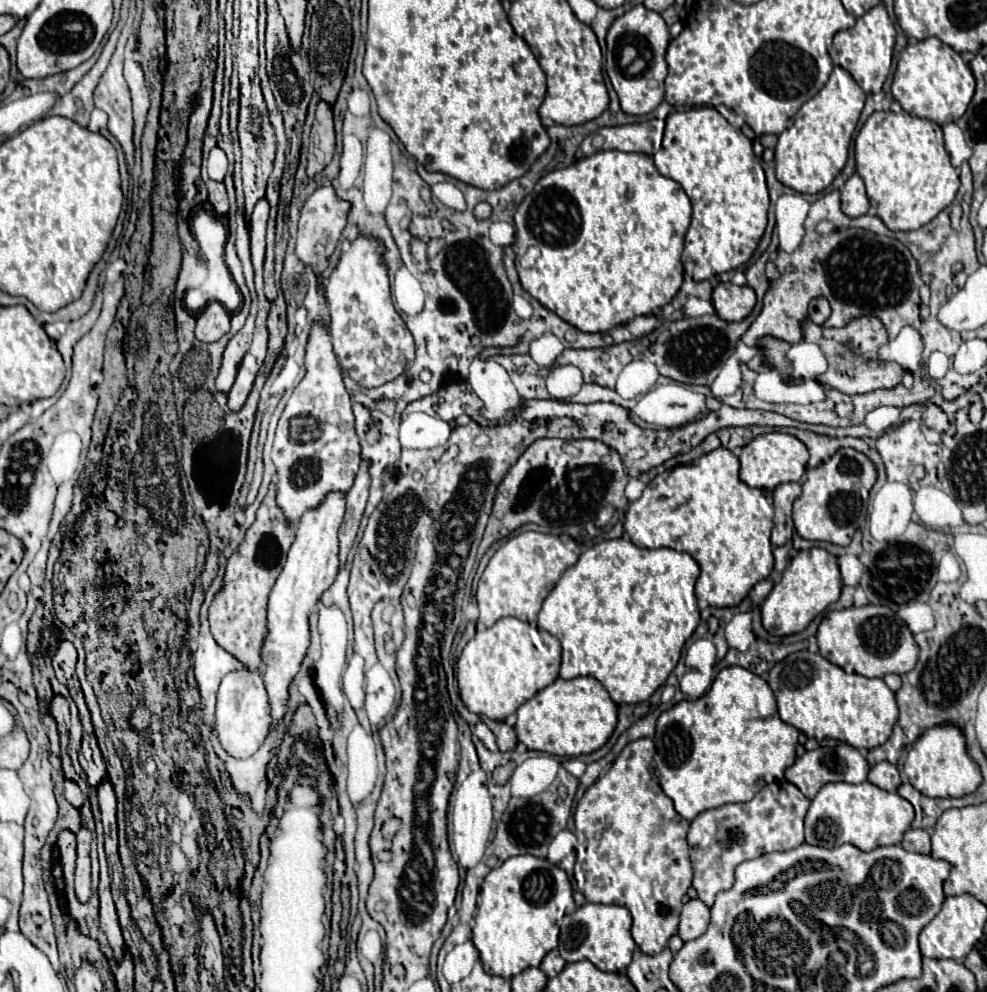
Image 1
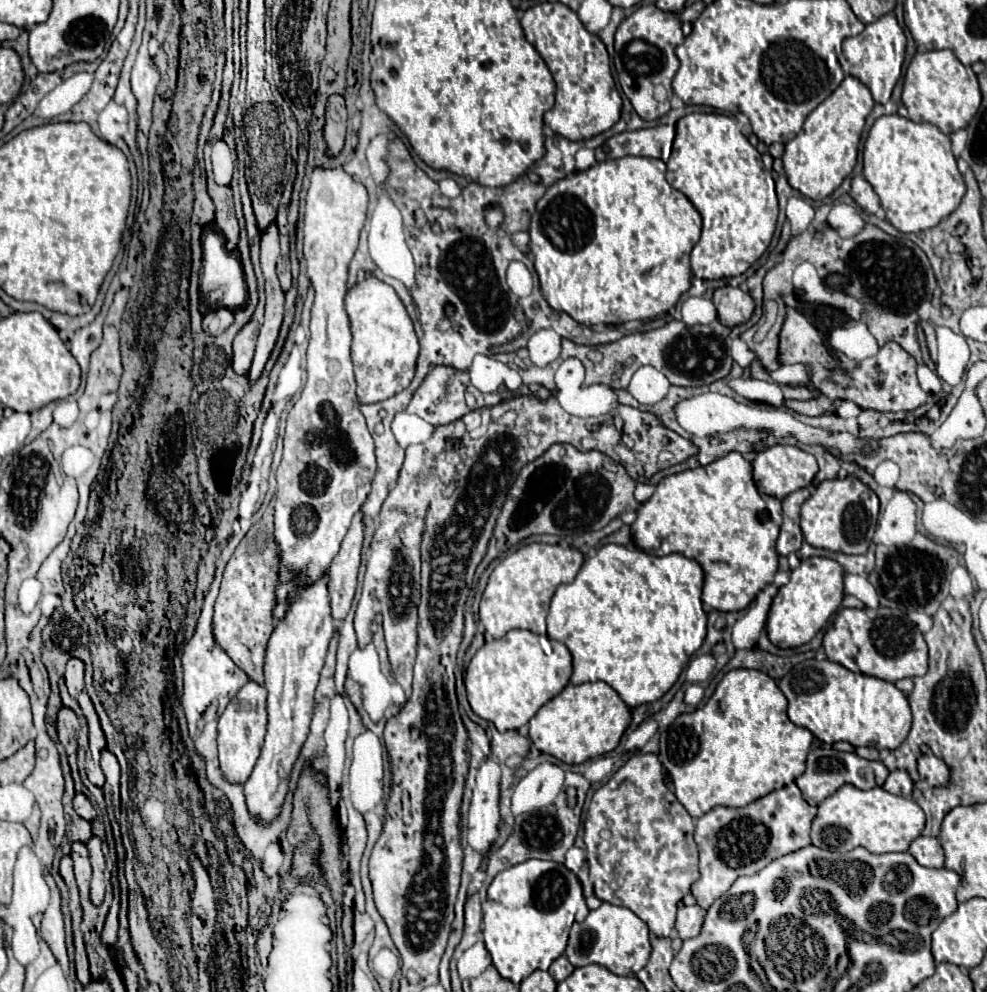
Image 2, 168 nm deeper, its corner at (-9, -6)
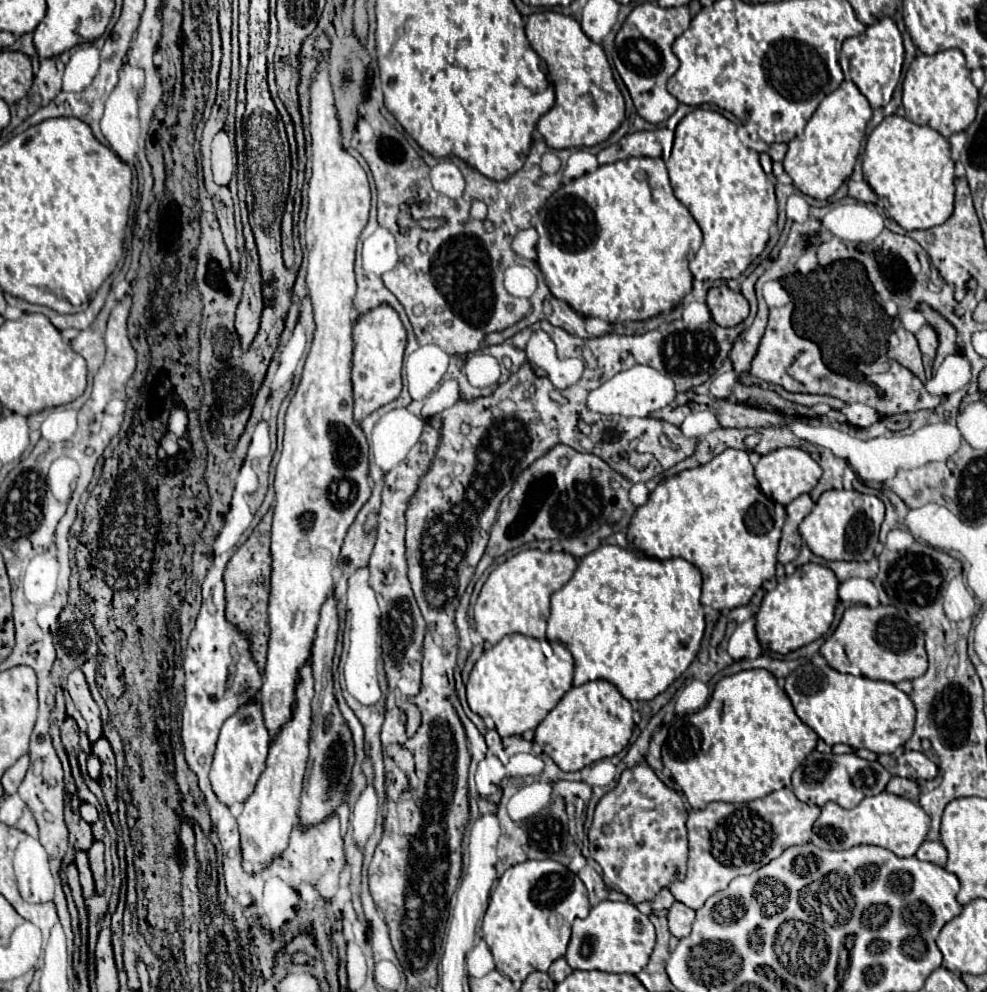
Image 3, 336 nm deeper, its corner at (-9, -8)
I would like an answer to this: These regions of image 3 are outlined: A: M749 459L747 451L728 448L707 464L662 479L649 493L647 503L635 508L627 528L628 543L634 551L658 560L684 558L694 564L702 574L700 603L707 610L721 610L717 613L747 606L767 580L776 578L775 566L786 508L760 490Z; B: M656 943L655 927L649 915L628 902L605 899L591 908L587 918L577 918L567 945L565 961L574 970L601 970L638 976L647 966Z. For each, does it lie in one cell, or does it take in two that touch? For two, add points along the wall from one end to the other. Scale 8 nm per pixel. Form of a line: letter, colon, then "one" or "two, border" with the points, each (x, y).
A: one
B: one

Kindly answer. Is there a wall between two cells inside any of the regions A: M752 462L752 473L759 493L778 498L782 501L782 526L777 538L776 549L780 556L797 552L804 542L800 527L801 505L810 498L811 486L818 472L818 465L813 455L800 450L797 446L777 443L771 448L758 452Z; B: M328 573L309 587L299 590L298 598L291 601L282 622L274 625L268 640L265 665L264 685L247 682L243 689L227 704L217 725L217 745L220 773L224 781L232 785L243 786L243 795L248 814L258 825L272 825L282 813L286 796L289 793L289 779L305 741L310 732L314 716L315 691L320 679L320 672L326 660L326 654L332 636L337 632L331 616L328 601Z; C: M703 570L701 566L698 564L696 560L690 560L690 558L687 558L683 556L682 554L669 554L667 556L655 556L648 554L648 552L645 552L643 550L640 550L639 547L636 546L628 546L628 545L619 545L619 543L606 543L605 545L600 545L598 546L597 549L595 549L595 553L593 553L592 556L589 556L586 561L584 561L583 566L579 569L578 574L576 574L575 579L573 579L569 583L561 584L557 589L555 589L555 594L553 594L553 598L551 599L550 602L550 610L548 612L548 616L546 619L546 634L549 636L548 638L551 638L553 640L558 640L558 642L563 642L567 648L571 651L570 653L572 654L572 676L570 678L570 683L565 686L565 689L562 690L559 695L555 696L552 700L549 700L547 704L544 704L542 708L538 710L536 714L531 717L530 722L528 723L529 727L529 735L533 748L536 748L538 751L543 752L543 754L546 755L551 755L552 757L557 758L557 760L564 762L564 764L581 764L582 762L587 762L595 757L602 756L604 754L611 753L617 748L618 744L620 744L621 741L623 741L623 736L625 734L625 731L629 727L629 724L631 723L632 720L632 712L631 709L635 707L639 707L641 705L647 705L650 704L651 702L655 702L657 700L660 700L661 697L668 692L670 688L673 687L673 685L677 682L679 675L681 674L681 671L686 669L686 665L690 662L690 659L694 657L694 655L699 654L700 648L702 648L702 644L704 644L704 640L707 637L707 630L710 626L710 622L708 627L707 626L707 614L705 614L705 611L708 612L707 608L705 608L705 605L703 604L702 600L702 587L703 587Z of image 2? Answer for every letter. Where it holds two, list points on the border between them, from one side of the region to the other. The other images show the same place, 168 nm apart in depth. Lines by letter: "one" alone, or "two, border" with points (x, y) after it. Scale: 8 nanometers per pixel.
A: two, border (810, 488), (806, 486), (795, 489), (781, 500)
B: two, border (264, 685), (267, 692), (267, 727), (260, 754), (244, 785)
C: two, border (570, 683), (605, 681), (630, 709)

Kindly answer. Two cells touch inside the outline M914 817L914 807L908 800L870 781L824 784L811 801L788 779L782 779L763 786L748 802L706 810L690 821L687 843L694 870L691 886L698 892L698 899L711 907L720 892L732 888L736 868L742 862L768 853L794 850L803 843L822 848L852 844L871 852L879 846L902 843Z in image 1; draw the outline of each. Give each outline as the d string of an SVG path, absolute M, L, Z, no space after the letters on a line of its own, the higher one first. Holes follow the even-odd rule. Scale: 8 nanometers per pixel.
M788 779L763 786L762 790L748 802L725 804L719 808L706 810L690 821L687 833L689 858L694 870L691 886L698 892L698 899L706 906L713 906L716 896L730 890L735 882L735 871L742 862L754 860L764 854L787 852L805 843L804 818L811 800L808 800Z
M870 781L861 784L835 782L824 784L812 799L804 818L805 843L822 848L852 844L871 852L879 846L902 843L915 817L914 807L898 793L887 792Z

